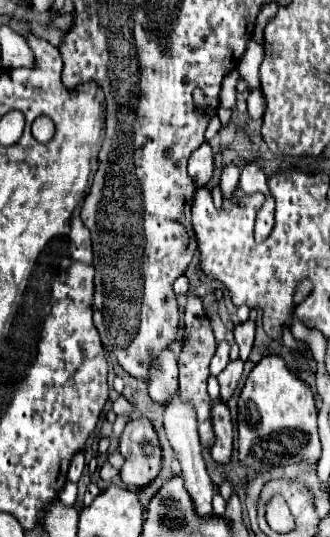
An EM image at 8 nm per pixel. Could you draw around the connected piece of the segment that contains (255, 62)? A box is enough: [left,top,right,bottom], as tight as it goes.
[238,40,264,88]

